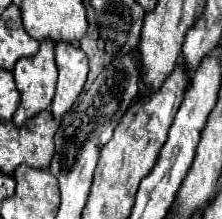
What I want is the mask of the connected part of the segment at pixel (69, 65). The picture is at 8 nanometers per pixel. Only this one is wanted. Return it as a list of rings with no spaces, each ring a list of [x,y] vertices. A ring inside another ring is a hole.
[[[58,42],[54,54],[58,68],[58,84],[50,112],[54,114],[54,118],[60,118],[64,112],[72,108],[72,104],[76,102],[78,94],[86,84],[88,58],[76,44],[68,44],[68,42]]]

